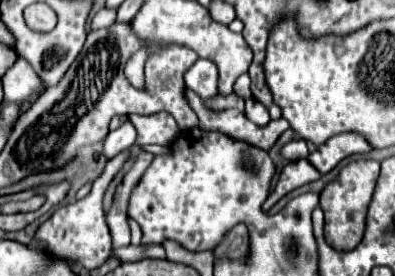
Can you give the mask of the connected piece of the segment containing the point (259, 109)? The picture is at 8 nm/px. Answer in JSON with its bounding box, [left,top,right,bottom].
[245,98,269,126]

